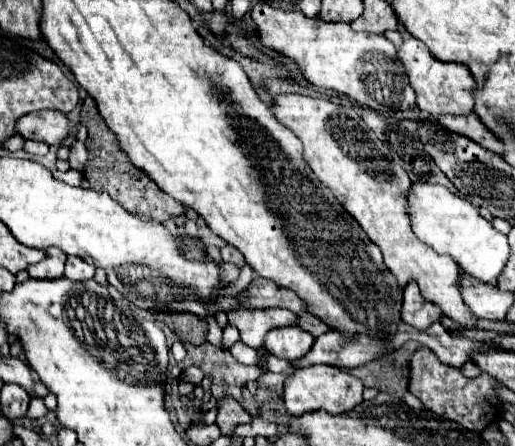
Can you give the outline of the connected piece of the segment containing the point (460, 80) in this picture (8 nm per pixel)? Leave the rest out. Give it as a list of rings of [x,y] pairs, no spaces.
[[[403,26],[397,28],[401,32],[403,44],[397,50],[397,58],[403,62],[405,72],[409,76],[409,84],[413,86],[417,94],[417,106],[423,112],[429,112],[431,116],[439,114],[471,114],[473,112],[473,98],[471,90],[475,88],[475,80],[465,64],[455,64],[455,62],[441,62],[431,52],[425,48],[423,42],[413,38]]]

